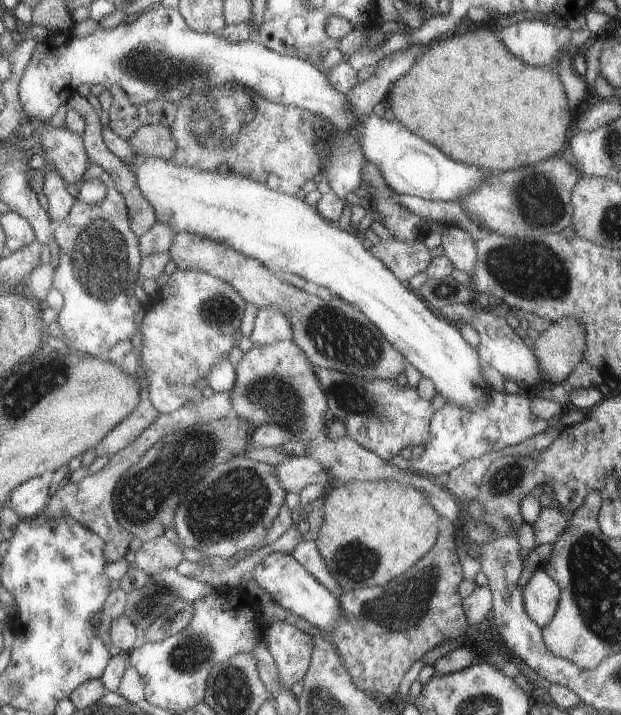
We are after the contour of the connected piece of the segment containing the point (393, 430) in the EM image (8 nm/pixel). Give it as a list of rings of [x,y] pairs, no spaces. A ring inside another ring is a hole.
[[[316,367],[315,374],[329,403],[329,415],[344,424],[346,435],[361,446],[372,450],[390,461],[403,450],[412,446],[427,448],[427,432],[436,410],[431,410],[431,400],[423,398],[418,388],[407,384],[401,388],[395,380],[381,379],[367,382],[355,376],[347,376],[339,370]]]

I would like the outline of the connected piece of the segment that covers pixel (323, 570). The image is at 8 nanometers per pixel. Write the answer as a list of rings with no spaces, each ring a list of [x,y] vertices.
[[[316,540],[299,541],[291,554],[330,590],[341,590],[341,584],[335,580],[330,568],[327,568],[326,560],[323,560],[322,552],[319,552]]]

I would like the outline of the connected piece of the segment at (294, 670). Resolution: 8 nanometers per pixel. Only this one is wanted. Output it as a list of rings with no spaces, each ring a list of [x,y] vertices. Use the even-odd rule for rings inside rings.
[[[273,622],[264,633],[285,688],[304,680],[311,664],[313,640],[307,633],[285,622]]]

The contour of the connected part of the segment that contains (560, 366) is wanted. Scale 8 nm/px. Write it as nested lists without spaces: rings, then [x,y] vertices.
[[[561,318],[533,339],[531,352],[539,366],[541,382],[559,384],[582,359],[585,330],[573,318]]]

